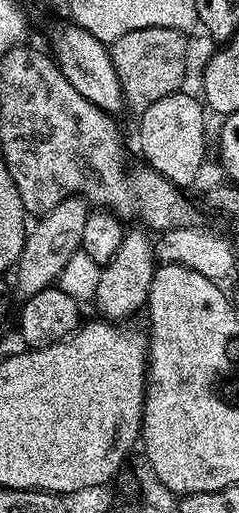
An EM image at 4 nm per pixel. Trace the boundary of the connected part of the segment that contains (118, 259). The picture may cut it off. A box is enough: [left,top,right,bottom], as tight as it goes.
[94,230,158,321]

